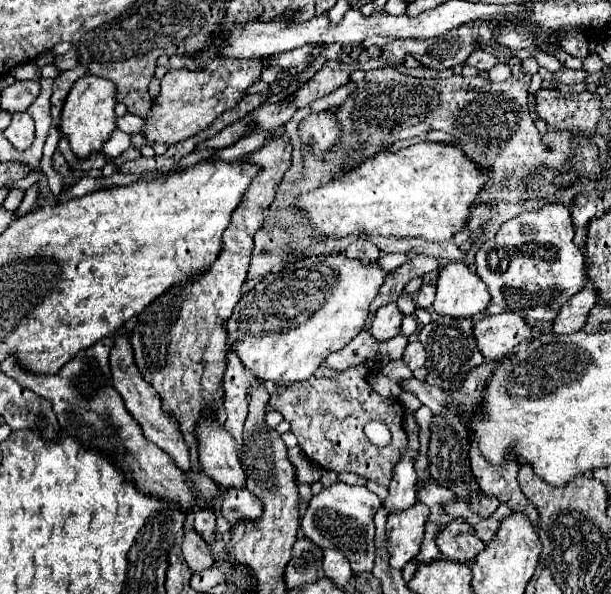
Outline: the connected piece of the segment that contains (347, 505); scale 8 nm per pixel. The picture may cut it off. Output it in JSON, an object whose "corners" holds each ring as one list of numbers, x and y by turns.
{"corners":[[336,483,330,489,322,489,322,493,312,497,302,517,302,531,318,547,340,551,350,561,352,573,360,575,364,571,372,571,374,565,374,541,364,541,364,529,368,529,366,533,372,533,372,521,378,509,378,495,374,495,366,487,350,487,344,483]]}

